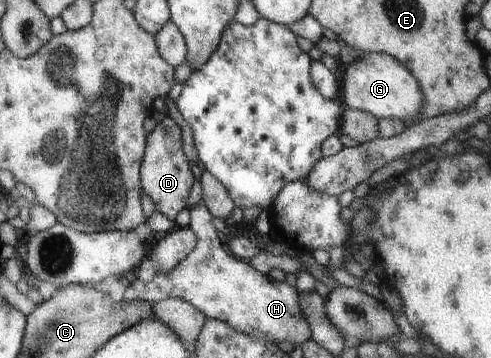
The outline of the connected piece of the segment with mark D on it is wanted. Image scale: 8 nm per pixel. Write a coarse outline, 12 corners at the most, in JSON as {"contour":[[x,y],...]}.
{"contour":[[167,113],[146,134],[139,177],[154,211],[174,221],[193,175]]}

